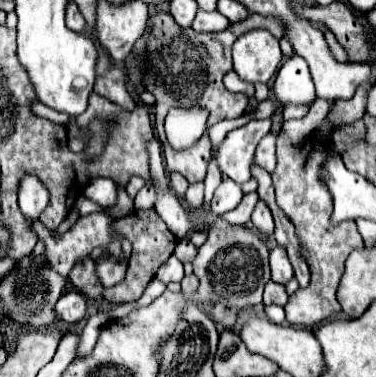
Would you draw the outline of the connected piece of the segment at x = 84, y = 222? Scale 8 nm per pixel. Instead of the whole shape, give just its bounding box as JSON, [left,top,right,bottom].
[34,212,120,276]

